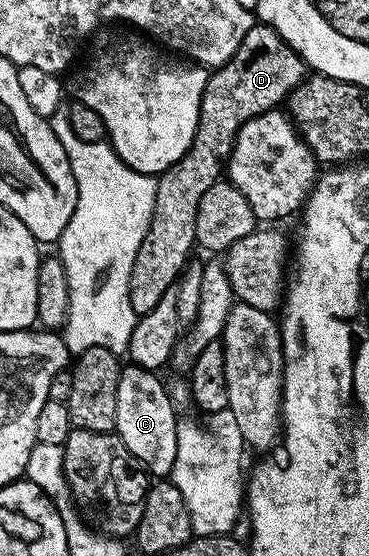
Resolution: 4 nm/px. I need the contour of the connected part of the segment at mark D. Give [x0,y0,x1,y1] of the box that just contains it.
[128,23,308,315]

